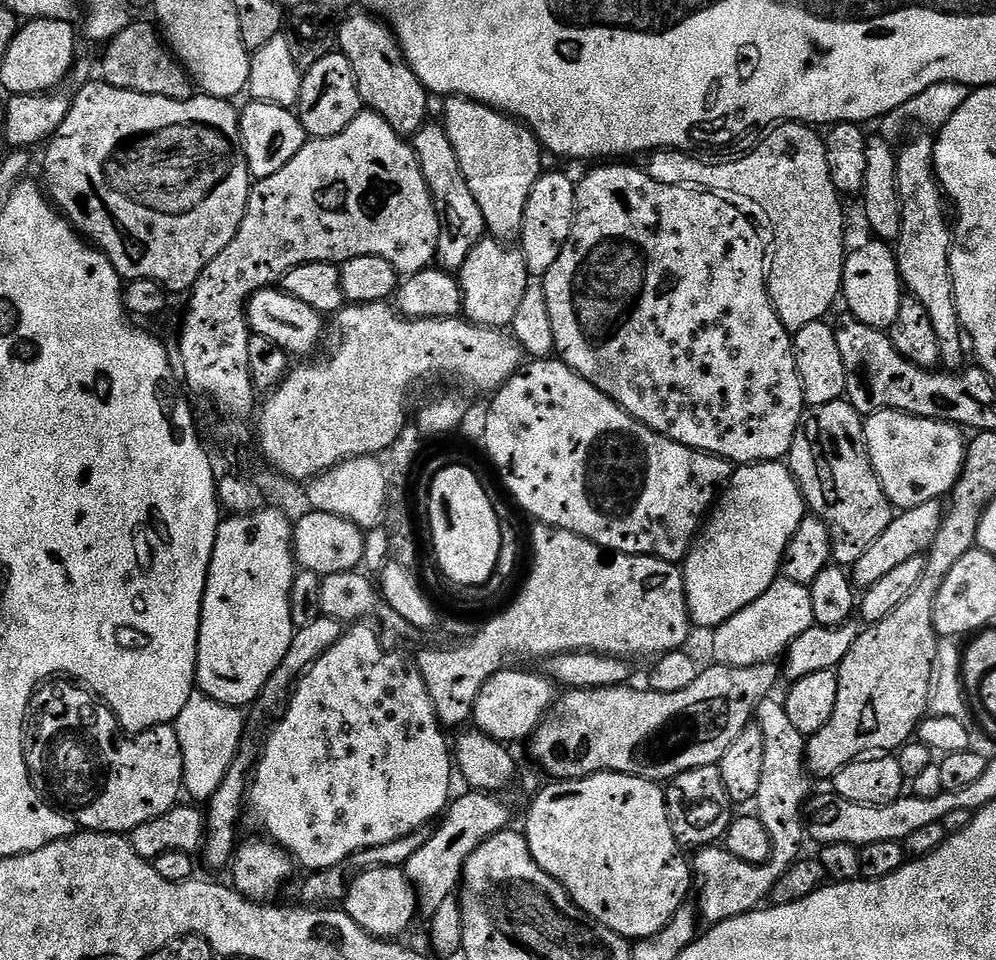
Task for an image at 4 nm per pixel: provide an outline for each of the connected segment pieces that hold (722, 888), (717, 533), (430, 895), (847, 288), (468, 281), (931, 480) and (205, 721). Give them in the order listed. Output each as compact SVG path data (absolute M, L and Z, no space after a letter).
M765 698L756 707L754 717L754 723L762 730L762 739L766 742L762 783L758 786L754 812L760 817L770 838L772 856L767 864L759 865L742 864L723 846L709 846L695 853L696 861L691 861L690 868L698 888L700 884L698 912L703 919L704 916L708 919L709 925L721 924L730 918L756 911L771 897L778 878L782 878L782 874L786 874L786 870L802 856L800 847L806 841L806 805L813 791L813 781L804 763L806 738L790 722L783 703L779 699L772 699Z
M767 460L761 464L741 464L733 471L722 495L682 561L688 616L697 629L716 629L722 622L726 622L726 618L734 618L738 610L750 606L754 598L762 598L762 594L770 590L772 583L781 575L786 546L790 538L794 538L794 530L798 530L805 515L804 496L787 463Z
M468 790L465 793L465 796L457 795L449 803L442 819L435 825L436 832L434 828L426 846L422 846L422 850L418 850L418 854L414 854L414 858L410 858L406 866L408 880L422 901L423 915L425 912L425 917L428 918L436 913L442 902L446 902L446 898L450 898L457 891L464 875L466 858L470 858L470 854L474 854L474 850L482 846L482 842L509 827L508 808L500 798L475 790Z
M879 238L869 239L869 244L847 253L844 258L843 303L848 303L851 319L871 328L891 330L894 318L898 318L898 306L906 292L900 283L900 271L895 251Z
M488 234L485 235L484 239L477 242L474 250L470 250L466 262L458 270L458 279L464 294L463 319L469 320L471 324L477 324L483 328L504 330L514 322L514 314L518 310L518 305L522 303L522 298L525 296L530 283L530 273L526 266L526 258L519 247L498 240Z
M873 412L864 420L864 446L868 450L872 469L893 509L917 508L922 506L922 502L940 500L951 493L964 465L966 436L963 434L957 425L918 418L905 412Z
M193 691L192 697L182 706L182 714L174 721L178 734L178 746L182 746L182 766L184 767L184 792L192 795L196 802L207 802L220 786L222 780L236 760L236 753L242 747L244 736L244 716L240 708L218 702Z

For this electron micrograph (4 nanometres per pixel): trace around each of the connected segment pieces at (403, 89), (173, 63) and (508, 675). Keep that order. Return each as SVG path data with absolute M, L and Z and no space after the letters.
M356 10L353 13L353 16L346 17L340 24L338 48L354 70L363 107L386 118L386 122L394 126L399 136L411 138L429 119L430 93L409 66L400 40L391 27L363 11Z
M139 22L127 24L113 40L107 41L103 83L138 94L175 100L190 99L194 94L192 77L188 75L184 65L172 55L172 49L164 43L161 33L151 23L149 24Z
M505 670L493 674L486 682L486 686L482 686L472 711L475 727L492 739L501 742L527 741L558 695L553 681L549 680L547 675L540 673L539 676L536 672L512 671Z

